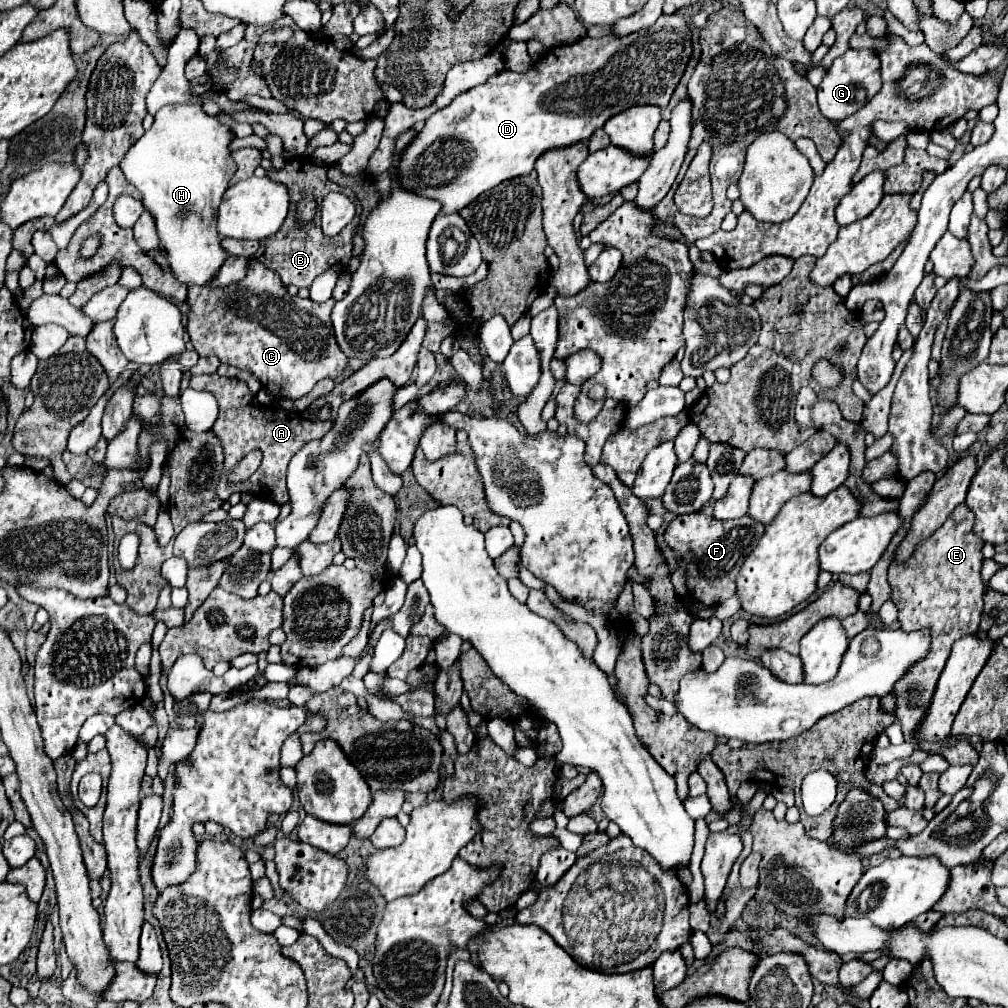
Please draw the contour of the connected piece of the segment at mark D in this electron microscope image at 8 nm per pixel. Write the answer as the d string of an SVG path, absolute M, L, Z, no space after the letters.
M664 14L654 26L628 36L586 36L574 44L556 46L554 50L548 50L546 58L534 64L528 72L516 74L502 70L486 84L456 96L446 108L434 112L426 120L424 128L402 150L402 158L398 158L398 182L408 192L442 202L442 214L456 214L482 192L498 186L500 182L532 172L534 162L542 152L590 138L592 132L602 128L610 116L636 104L656 104L664 108L692 54L688 32L690 30L682 14Z

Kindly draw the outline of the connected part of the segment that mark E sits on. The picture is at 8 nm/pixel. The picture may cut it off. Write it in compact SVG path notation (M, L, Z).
M966 504L956 506L956 510L950 514L950 518L944 522L940 530L932 534L904 564L892 564L888 570L888 582L892 586L892 602L898 608L898 620L900 628L920 630L930 626L932 630L932 644L930 654L918 666L912 666L910 674L894 686L894 692L898 694L896 702L896 716L902 724L904 738L912 742L914 746L922 750L934 752L934 744L928 742L916 742L912 738L914 728L922 720L926 706L930 704L930 698L934 694L934 686L938 682L940 672L944 670L944 664L950 656L952 644L966 636L968 632L978 630L980 612L982 612L982 594L986 592L986 586L980 580L980 564L984 560L982 546L984 542L974 534L974 512Z

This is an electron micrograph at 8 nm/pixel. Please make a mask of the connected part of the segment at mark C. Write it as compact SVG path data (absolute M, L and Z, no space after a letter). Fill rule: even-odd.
M250 260L246 278L242 282L236 282L234 286L226 286L222 290L210 290L210 284L188 286L186 302L190 304L188 334L198 355L216 356L224 364L254 374L264 386L264 390L270 392L272 396L302 398L316 386L318 380L338 378L348 364L346 354L340 350L336 342L330 320L330 310L336 304L336 300L330 298L328 302L318 304L312 302L310 298L302 300L300 296L290 296L282 282L278 280L278 274L274 274L256 260Z

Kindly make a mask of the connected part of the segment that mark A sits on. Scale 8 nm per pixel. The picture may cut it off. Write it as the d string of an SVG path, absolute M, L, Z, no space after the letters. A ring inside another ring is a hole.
M202 374L202 376L190 376L190 388L196 390L206 390L214 394L220 406L220 414L212 426L212 430L222 438L224 444L224 454L226 454L226 472L230 472L240 460L242 454L248 454L250 450L260 448L264 454L264 460L256 474L240 484L224 484L220 480L218 494L222 500L226 500L234 490L236 492L252 492L254 496L270 498L276 504L286 504L288 502L288 492L286 492L286 468L294 452L298 452L306 442L322 438L332 422L310 422L300 418L296 412L286 412L286 410L276 410L270 414L262 414L262 408L256 400L256 396L248 390L248 386L236 378L222 378L218 374Z

